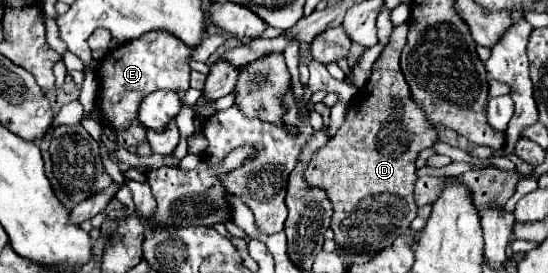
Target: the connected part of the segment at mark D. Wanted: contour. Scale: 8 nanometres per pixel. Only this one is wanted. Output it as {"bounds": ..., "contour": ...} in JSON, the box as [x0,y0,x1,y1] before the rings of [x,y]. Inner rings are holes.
{"bounds":[304,25,436,255],"contour":[[[408,25],[394,27],[390,35],[390,43],[384,47],[380,57],[376,59],[372,67],[372,75],[366,81],[362,89],[350,99],[348,115],[342,127],[336,131],[336,135],[328,141],[324,149],[314,153],[304,179],[310,185],[318,185],[328,191],[328,199],[334,205],[334,217],[332,217],[332,231],[334,241],[340,249],[352,255],[370,255],[376,251],[382,251],[384,247],[390,247],[398,235],[404,235],[408,231],[408,225],[416,217],[416,203],[414,203],[414,181],[416,181],[416,157],[422,149],[432,147],[436,143],[436,131],[424,117],[422,109],[412,101],[410,89],[404,81],[404,75],[400,71],[400,53],[406,45],[406,33]]]}

